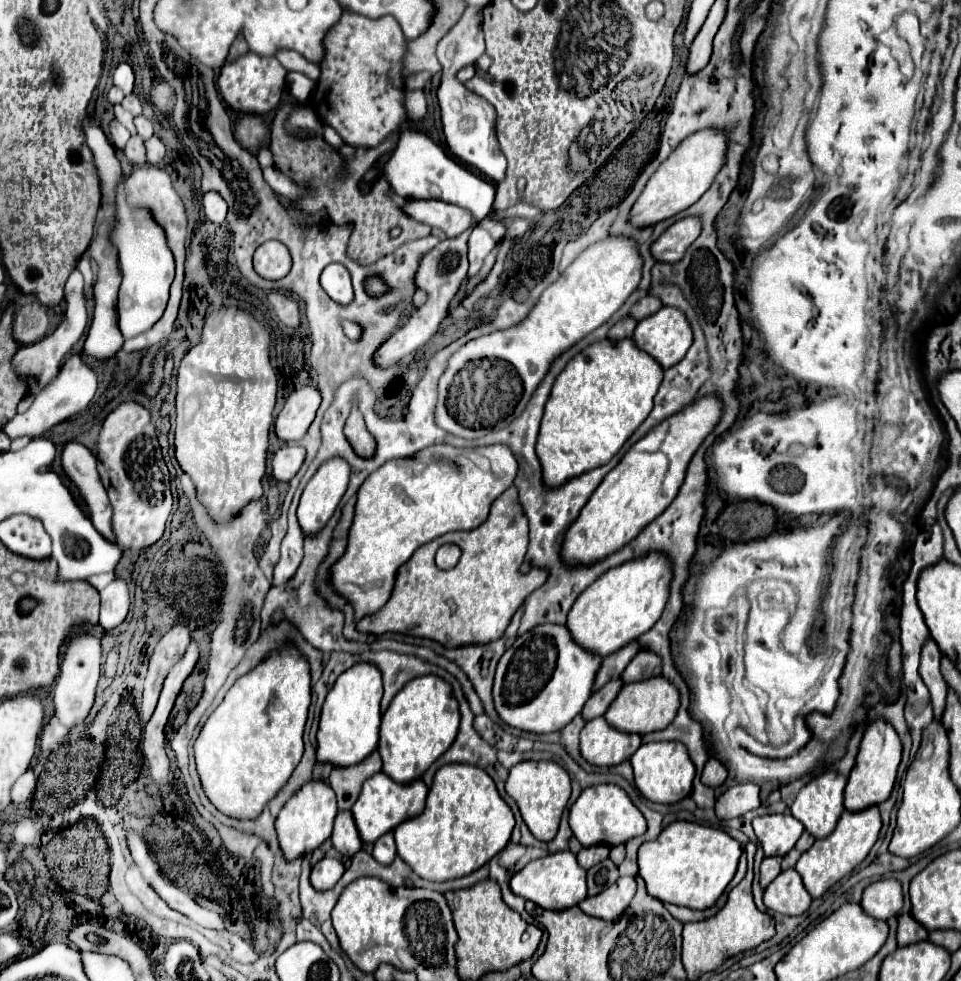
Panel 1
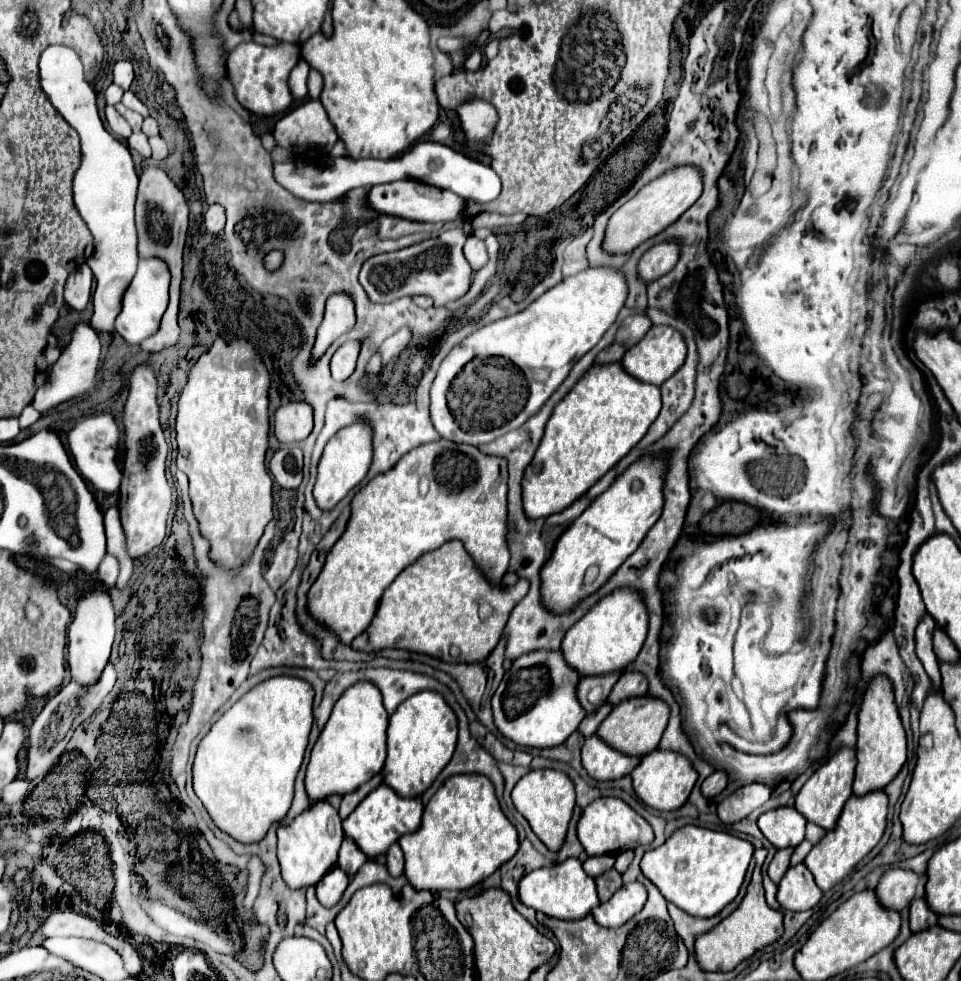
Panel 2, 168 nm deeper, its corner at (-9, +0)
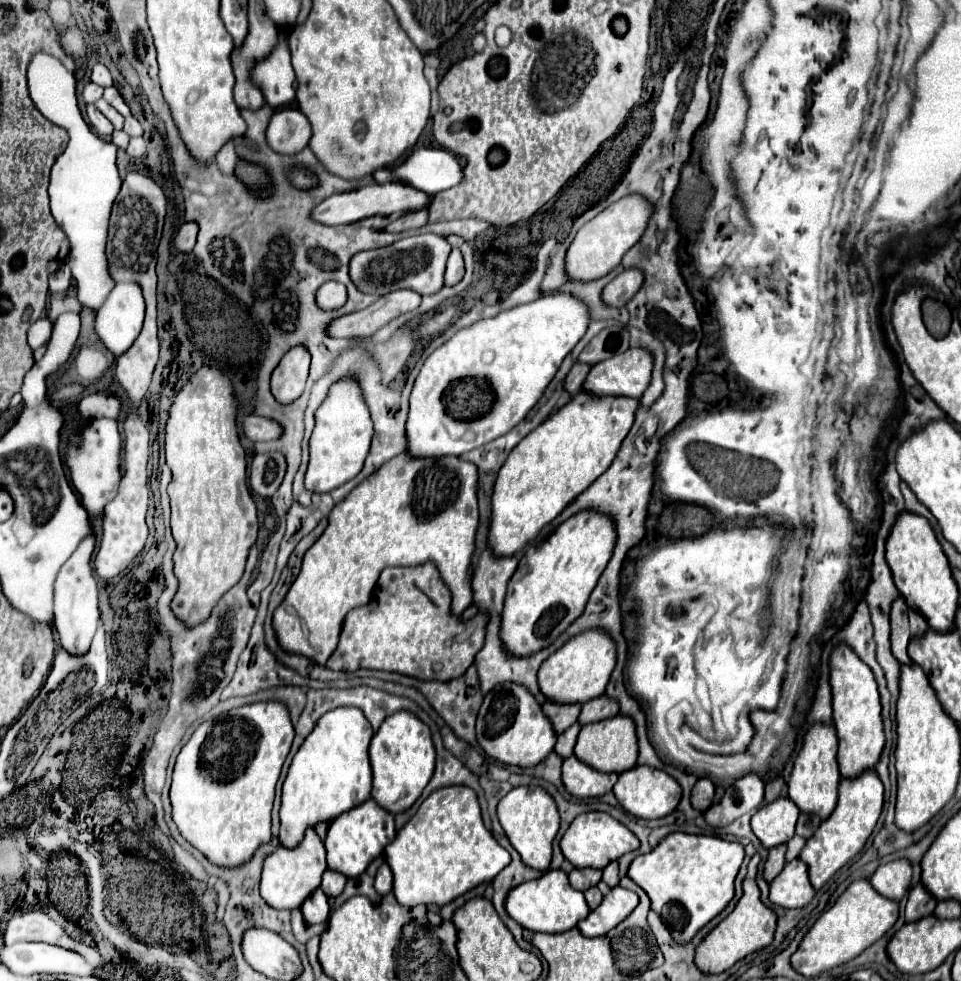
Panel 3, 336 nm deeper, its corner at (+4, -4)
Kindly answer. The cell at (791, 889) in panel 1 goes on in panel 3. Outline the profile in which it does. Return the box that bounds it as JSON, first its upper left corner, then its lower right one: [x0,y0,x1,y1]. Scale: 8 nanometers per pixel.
[770,861,814,909]

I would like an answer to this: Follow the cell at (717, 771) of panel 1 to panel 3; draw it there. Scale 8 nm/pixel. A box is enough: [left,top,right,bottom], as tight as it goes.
[692,779,714,811]

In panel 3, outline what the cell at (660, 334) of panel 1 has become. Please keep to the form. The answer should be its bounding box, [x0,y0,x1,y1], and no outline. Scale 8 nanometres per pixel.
[582,349,652,399]

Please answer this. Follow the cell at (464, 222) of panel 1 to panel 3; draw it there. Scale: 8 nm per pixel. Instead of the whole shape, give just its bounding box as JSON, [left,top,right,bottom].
[312,183,428,225]

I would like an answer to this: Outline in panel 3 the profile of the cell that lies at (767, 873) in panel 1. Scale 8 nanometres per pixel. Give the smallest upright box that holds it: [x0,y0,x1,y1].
[764,845,786,883]

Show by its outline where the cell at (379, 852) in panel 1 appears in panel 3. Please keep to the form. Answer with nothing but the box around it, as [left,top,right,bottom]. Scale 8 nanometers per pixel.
[374,863,392,895]

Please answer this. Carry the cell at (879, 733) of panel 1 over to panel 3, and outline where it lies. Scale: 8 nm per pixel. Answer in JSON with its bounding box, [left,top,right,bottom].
[830,643,884,777]

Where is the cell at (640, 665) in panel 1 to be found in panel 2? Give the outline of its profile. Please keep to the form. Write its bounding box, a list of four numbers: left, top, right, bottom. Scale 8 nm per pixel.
[609,671,647,705]

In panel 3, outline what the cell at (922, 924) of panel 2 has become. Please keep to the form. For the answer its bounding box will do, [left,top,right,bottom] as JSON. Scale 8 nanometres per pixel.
[906,883,938,923]

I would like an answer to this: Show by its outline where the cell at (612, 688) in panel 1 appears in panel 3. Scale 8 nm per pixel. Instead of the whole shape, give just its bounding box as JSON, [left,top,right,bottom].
[554,723,580,759]

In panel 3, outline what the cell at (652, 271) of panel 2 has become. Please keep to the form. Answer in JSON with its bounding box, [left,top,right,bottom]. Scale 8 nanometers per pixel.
[602,269,644,307]

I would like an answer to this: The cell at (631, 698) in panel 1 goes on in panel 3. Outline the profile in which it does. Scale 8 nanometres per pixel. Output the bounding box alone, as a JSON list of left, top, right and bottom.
[574,715,636,773]

